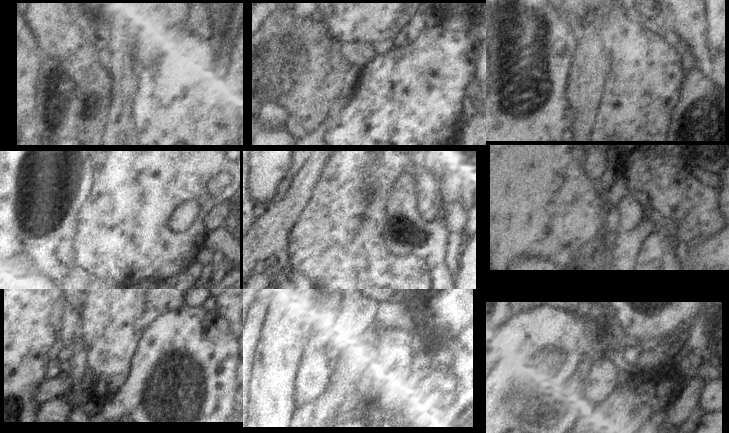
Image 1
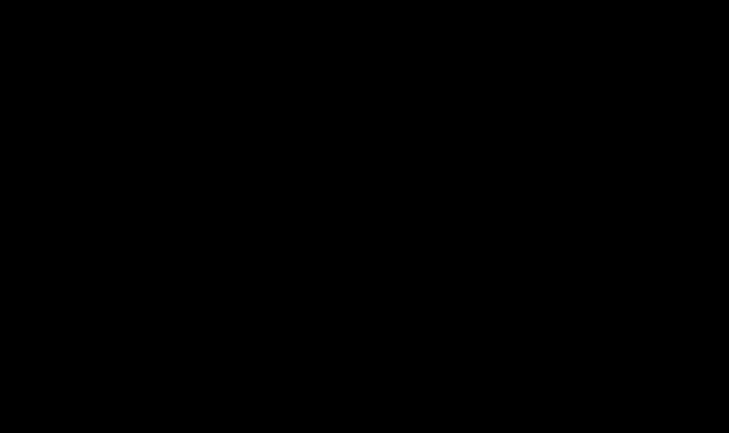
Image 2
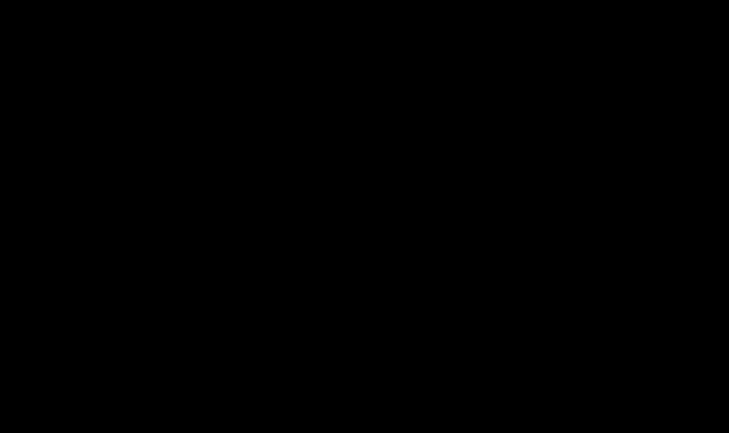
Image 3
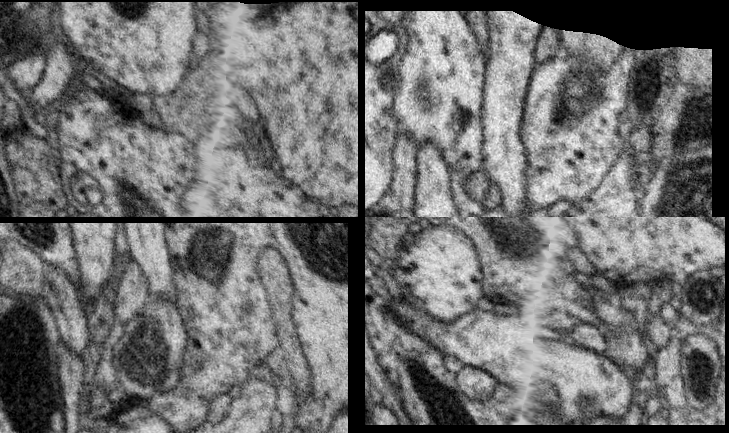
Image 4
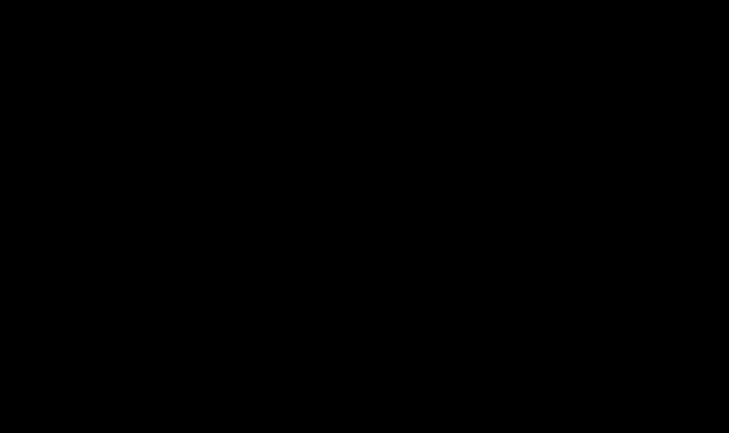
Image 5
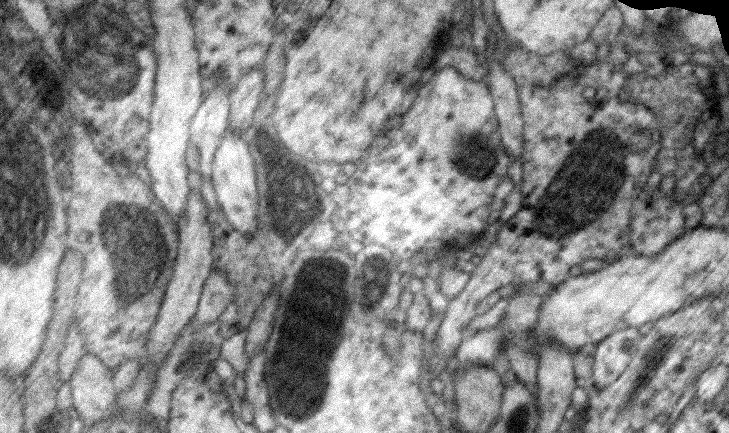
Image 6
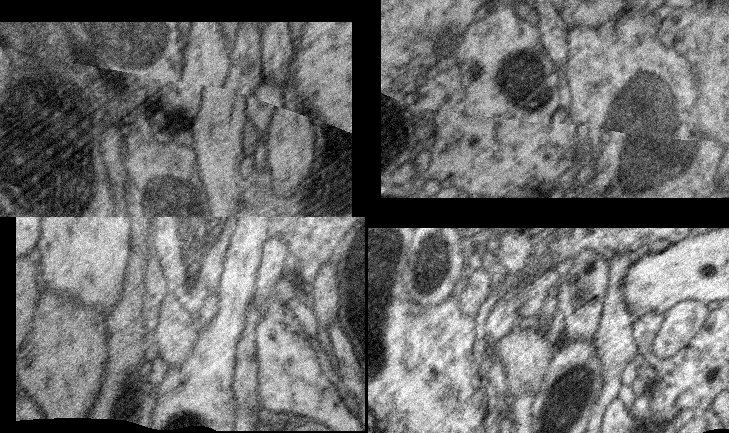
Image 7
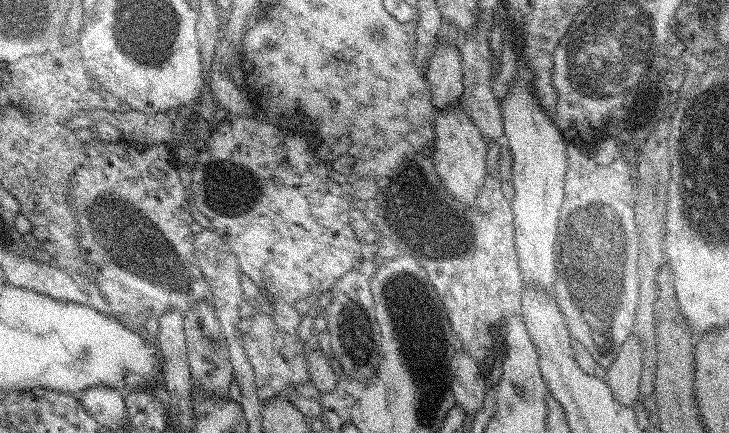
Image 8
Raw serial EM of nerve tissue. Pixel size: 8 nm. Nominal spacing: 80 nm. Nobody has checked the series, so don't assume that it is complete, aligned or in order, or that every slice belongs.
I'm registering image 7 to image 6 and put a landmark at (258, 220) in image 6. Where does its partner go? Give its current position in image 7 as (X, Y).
(306, 199)

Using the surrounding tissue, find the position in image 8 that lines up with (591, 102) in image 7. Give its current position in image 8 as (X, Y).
(166, 211)

